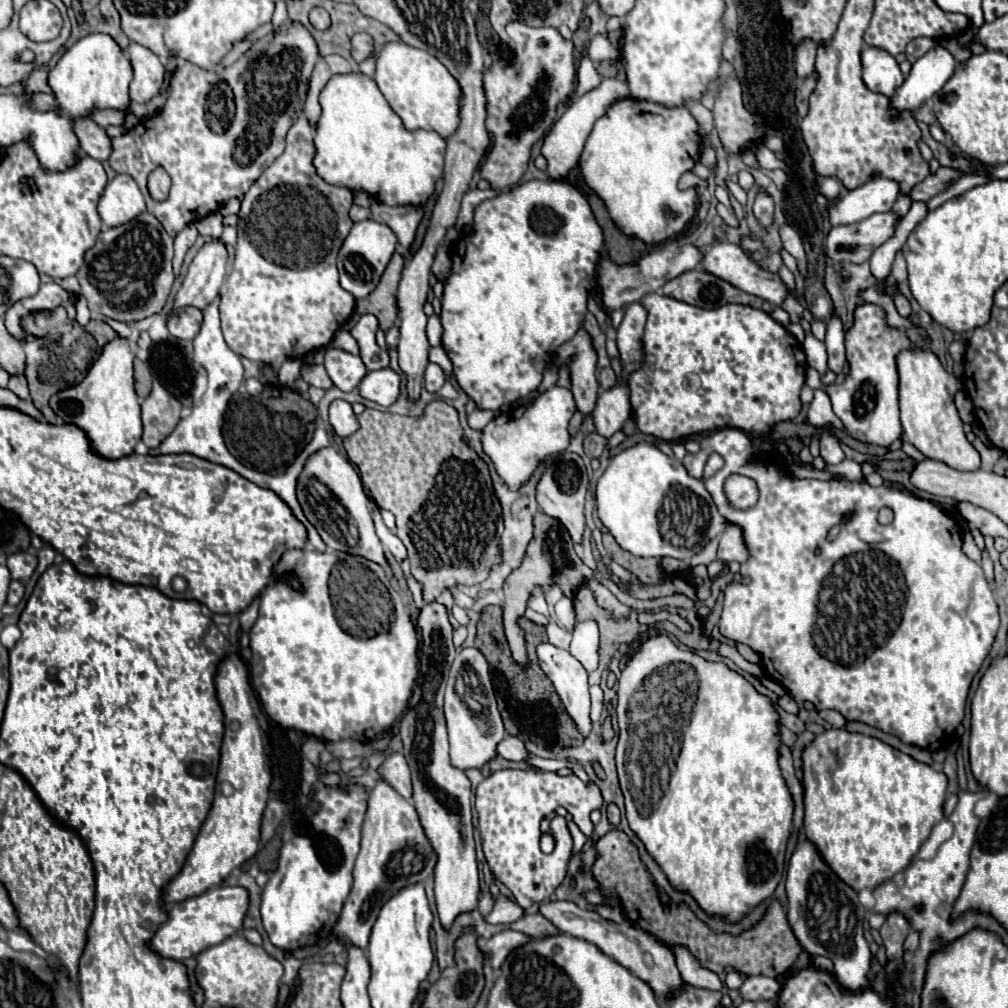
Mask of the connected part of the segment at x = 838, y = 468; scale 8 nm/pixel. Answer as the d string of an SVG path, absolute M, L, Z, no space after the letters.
M844 459L838 465L826 465L824 471L828 473L844 473L848 479L862 479L862 471L860 471L860 463L852 461L852 459Z

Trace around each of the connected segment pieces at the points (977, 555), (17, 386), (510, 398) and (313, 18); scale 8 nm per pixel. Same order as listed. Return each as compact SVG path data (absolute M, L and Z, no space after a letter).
M970 533L964 535L964 553L966 553L970 559L974 559L976 563L980 563L980 559L982 559L982 553L980 553L978 545L974 543L974 537L972 537Z
M12 375L12 377L10 377L10 383L8 383L8 389L10 389L12 393L16 393L20 399L30 401L30 395L28 395L28 383L26 383L24 375Z
M528 181L520 187L514 187L508 193L500 193L498 197L484 201L476 213L474 213L474 229L466 237L464 255L458 255L458 251L452 251L452 273L444 283L444 297L442 297L442 325L444 325L444 349L448 351L448 357L454 365L454 375L458 379L458 385L470 395L478 407L492 409L492 411L508 411L508 405L518 401L518 397L528 395L530 391L536 391L542 381L544 367L552 361L554 349L558 349L562 343L574 337L574 333L582 327L584 313L586 313L586 299L588 291L594 285L596 275L596 263L600 260L602 251L602 229L594 219L594 213L586 201L586 197L572 187L570 183L562 181Z
M318 7L318 9L310 15L310 23L312 23L314 29L320 29L320 31L328 29L328 27L330 27L330 15L328 15L328 11L322 9L322 7Z

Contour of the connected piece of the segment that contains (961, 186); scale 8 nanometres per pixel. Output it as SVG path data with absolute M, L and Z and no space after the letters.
M965 174L945 192L933 197L927 202L928 212L933 211L947 200L958 197L975 186L987 183L990 177L986 174Z

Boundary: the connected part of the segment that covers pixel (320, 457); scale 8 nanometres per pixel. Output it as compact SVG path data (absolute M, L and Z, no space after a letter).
M328 445L308 457L298 477L296 495L306 519L316 527L318 535L330 549L360 555L380 565L386 563L382 543L372 523L372 513L370 513L372 501L362 487L356 467L338 449Z

